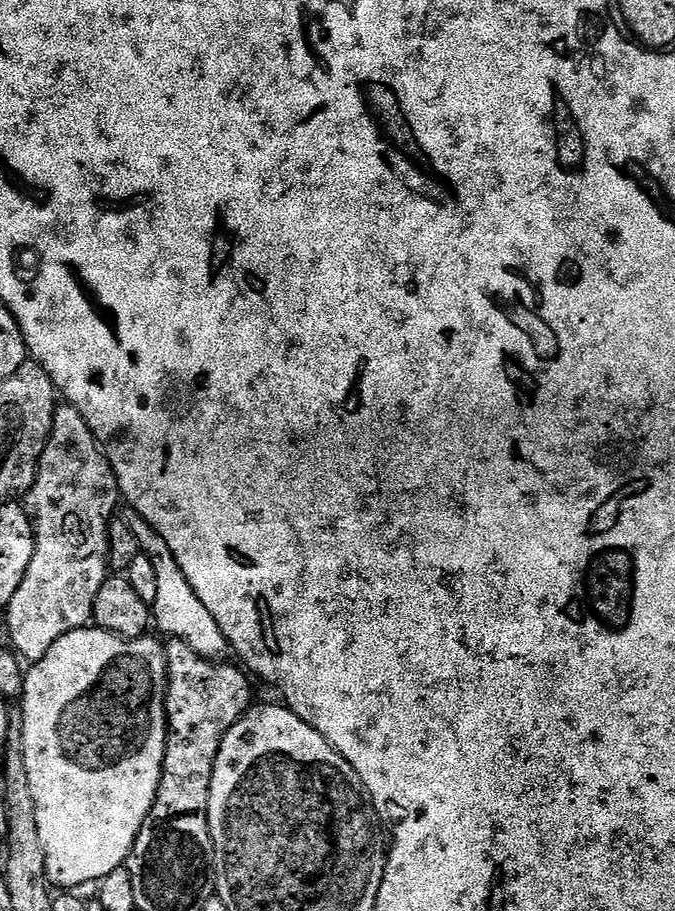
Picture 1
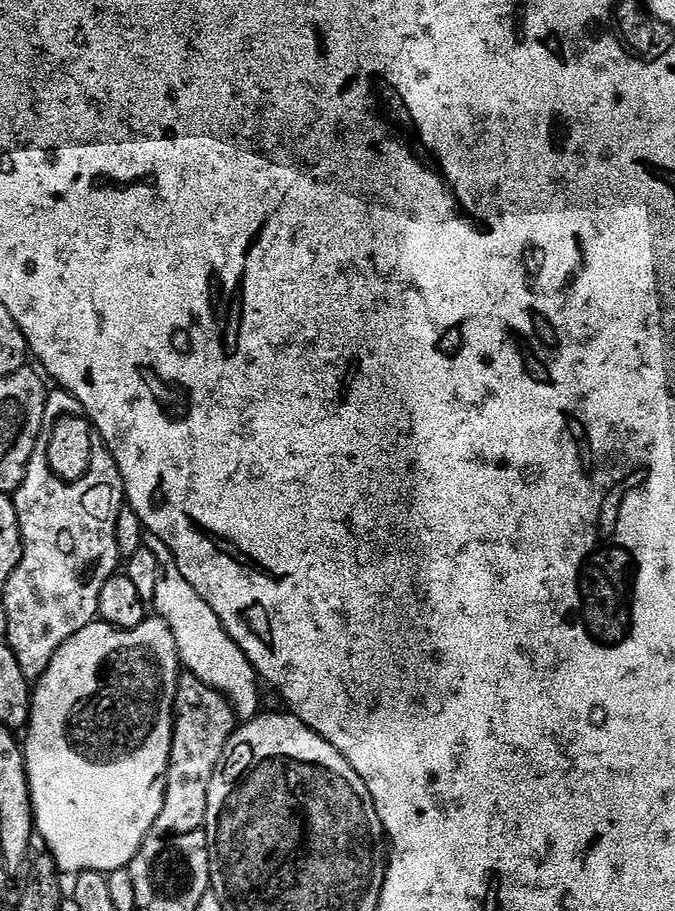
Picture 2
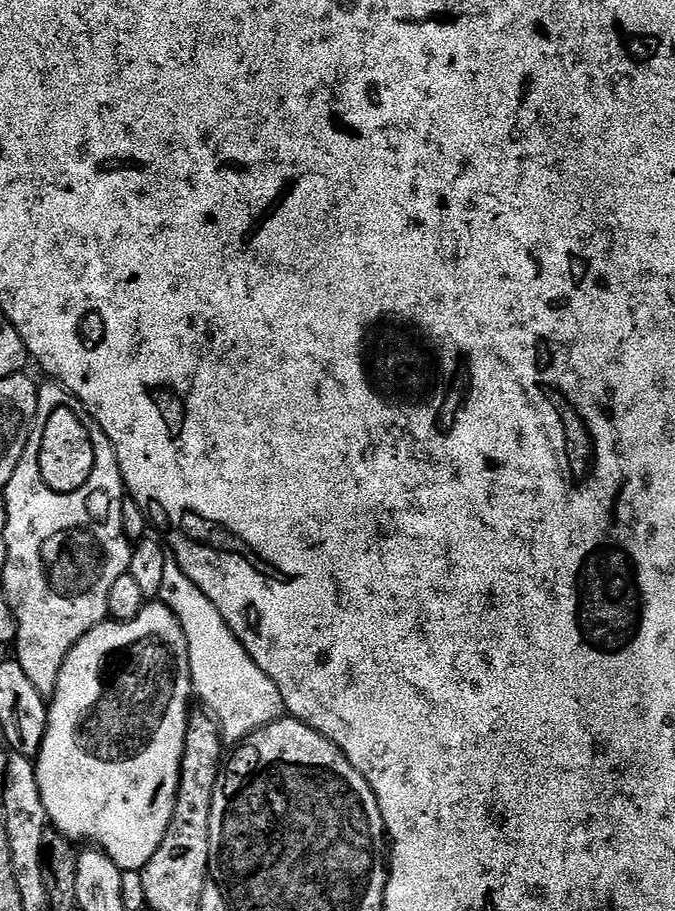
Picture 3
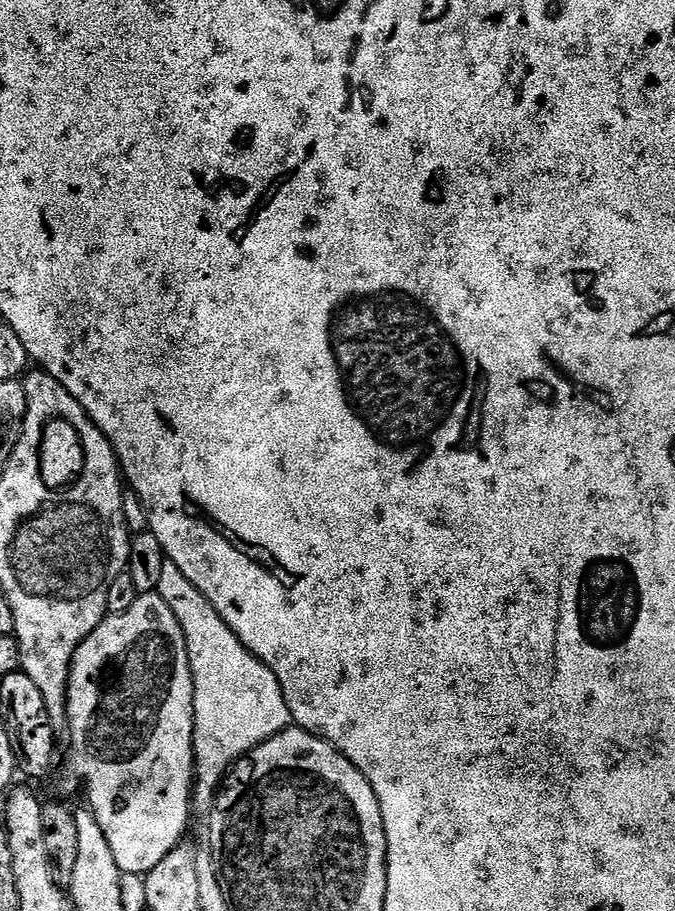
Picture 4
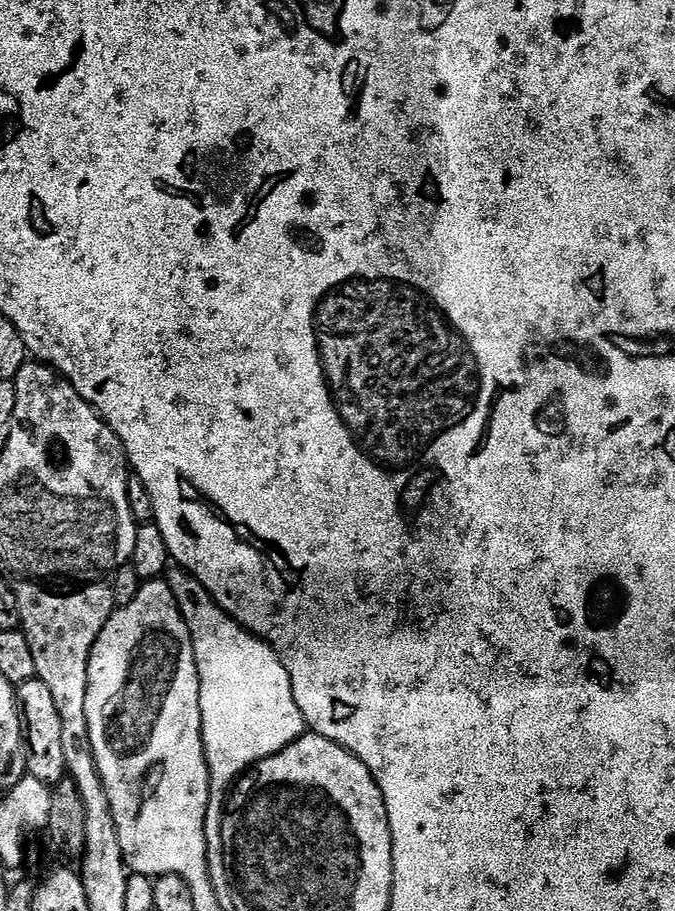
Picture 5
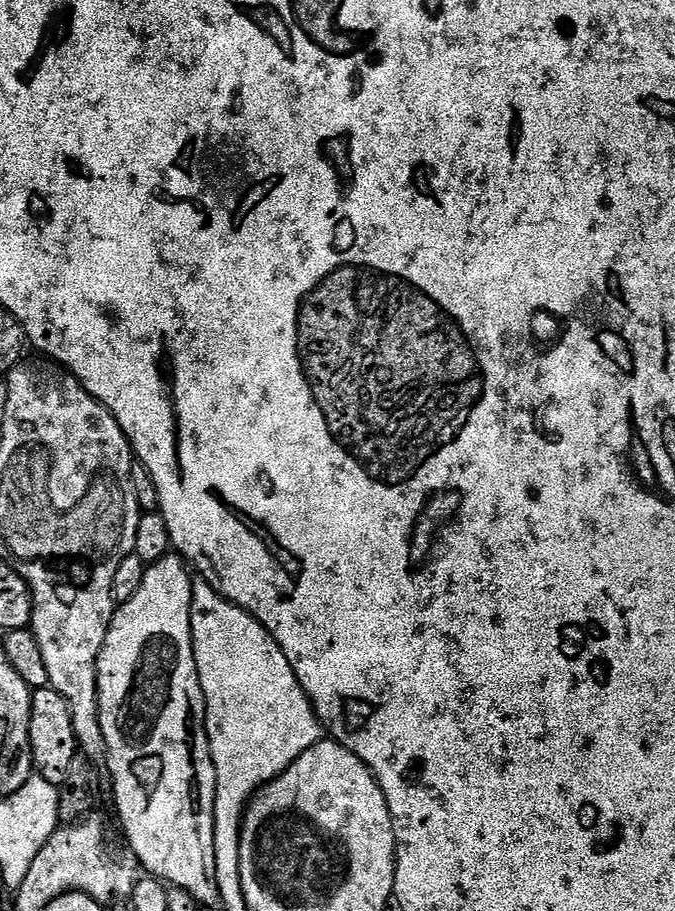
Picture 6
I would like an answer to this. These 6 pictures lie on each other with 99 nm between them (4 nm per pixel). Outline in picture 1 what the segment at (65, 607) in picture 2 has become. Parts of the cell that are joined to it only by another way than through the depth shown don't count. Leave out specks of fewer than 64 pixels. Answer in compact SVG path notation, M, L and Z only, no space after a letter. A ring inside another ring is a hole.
M57 407L52 433L44 447L36 480L32 489L26 493L27 500L26 511L34 521L36 530L34 558L30 558L30 570L26 570L22 586L18 586L18 590L14 590L14 598L10 598L6 615L8 636L12 639L10 644L17 657L35 662L43 658L46 650L50 650L50 646L54 646L58 638L85 627L92 620L94 598L98 598L102 582L110 575L108 521L117 515L116 503L121 503L122 500L120 483L116 481L112 464L94 438L90 426L86 426L86 418L82 418L76 408Z

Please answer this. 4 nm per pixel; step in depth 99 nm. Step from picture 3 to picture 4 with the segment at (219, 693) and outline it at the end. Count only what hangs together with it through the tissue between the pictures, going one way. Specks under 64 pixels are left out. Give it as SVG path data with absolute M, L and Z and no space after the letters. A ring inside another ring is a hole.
M165 563L156 592L174 610L186 638L190 670L194 682L194 808L197 813L211 813L216 797L233 764L252 752L271 736L277 736L292 724L284 691L278 678L226 626L218 610L178 570Z

